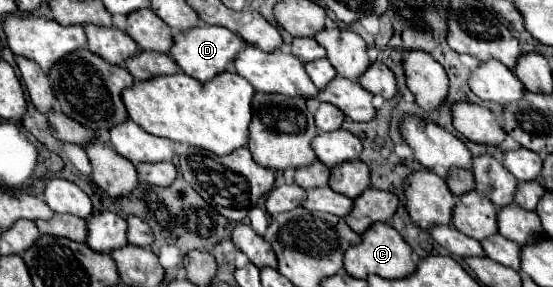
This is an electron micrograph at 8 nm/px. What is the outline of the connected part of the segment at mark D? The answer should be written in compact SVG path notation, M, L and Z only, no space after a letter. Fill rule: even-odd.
M198 25L196 29L186 33L174 33L174 45L170 49L170 57L178 63L178 67L186 75L198 79L200 83L206 83L206 81L212 81L216 75L228 71L228 67L234 65L234 59L238 57L238 53L244 49L246 49L246 43L226 27Z

